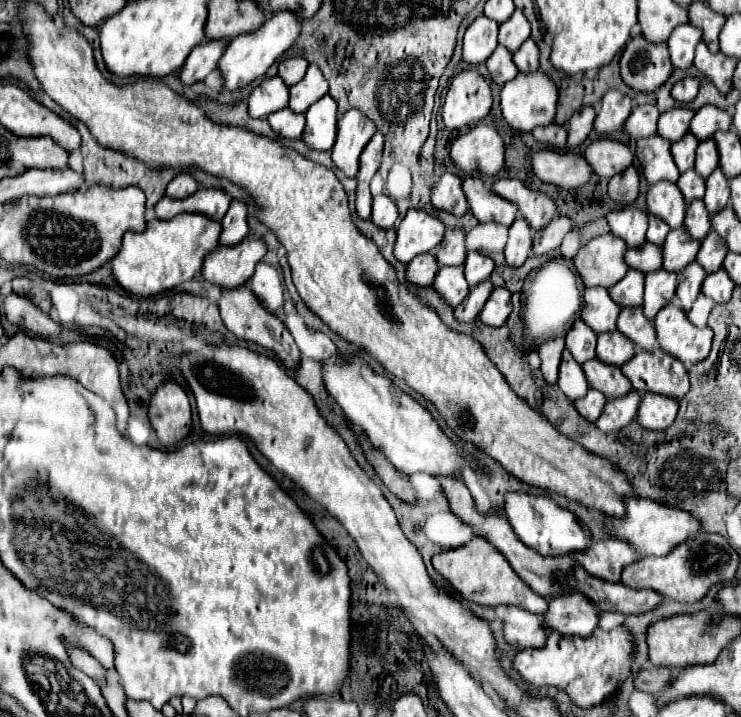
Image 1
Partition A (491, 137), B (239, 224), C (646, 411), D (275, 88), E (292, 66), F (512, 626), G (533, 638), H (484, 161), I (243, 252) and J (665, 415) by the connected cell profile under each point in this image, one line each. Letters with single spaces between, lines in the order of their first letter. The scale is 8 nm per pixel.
A H
B
C J
D
E
F G
I

